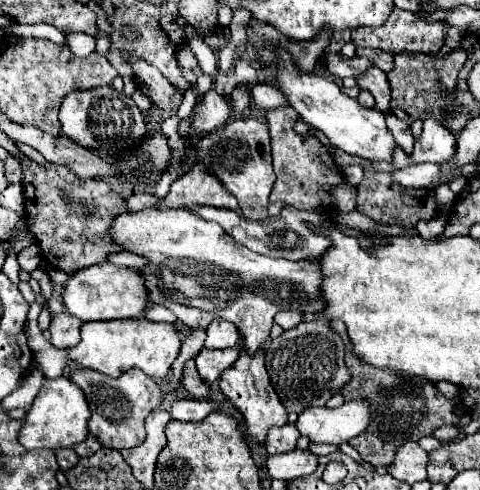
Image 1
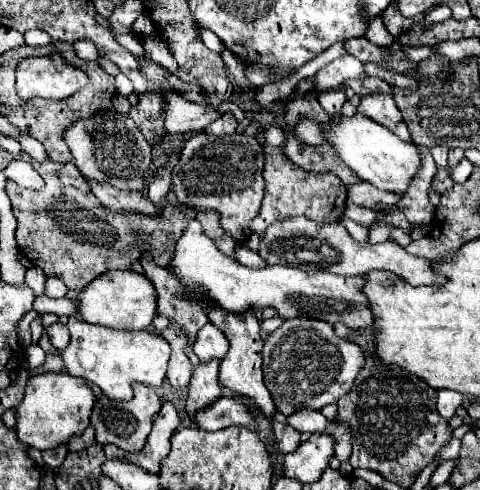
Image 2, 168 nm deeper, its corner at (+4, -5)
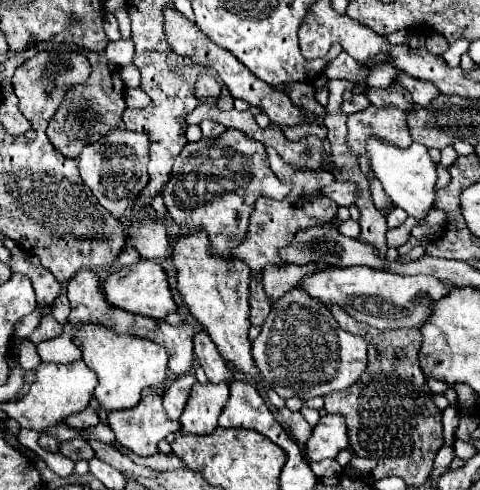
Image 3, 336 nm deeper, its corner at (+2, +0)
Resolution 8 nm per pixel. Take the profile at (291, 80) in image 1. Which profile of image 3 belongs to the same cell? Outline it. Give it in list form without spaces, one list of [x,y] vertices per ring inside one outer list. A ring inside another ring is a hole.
[[[369,136],[367,138],[367,152],[371,158],[371,168],[375,172],[375,178],[383,184],[383,190],[393,200],[393,204],[403,208],[415,220],[423,222],[427,218],[429,210],[435,208],[435,184],[437,184],[435,164],[429,158],[427,148],[413,142],[407,150],[403,150],[403,148],[391,146],[375,136]]]

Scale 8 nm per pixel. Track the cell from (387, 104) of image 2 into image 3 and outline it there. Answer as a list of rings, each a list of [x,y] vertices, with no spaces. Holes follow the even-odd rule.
[[[369,106],[367,110],[349,114],[347,128],[349,128],[347,146],[355,154],[359,170],[367,178],[375,178],[371,174],[371,164],[365,152],[367,136],[375,136],[375,138],[379,136],[385,142],[391,142],[393,146],[399,146],[399,148],[407,148],[413,142],[407,128],[407,114],[403,110],[397,110],[395,106],[387,106],[383,110]]]

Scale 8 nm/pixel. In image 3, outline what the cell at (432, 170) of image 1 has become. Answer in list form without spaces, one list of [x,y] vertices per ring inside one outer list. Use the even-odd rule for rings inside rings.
[[[335,180],[327,186],[323,186],[323,194],[327,194],[327,198],[337,202],[339,206],[351,206],[355,202],[357,188],[353,182],[337,182]]]

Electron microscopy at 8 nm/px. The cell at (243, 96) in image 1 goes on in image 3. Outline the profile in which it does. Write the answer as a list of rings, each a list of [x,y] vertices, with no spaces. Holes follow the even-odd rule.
[[[203,120],[203,122],[201,122],[201,130],[203,130],[203,136],[205,136],[205,138],[217,138],[217,136],[221,136],[227,128],[221,126],[221,124],[217,124],[217,122]]]

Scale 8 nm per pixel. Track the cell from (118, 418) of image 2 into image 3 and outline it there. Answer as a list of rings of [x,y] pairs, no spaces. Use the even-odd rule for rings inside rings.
[[[149,392],[141,398],[139,406],[131,408],[131,410],[119,410],[119,412],[111,412],[109,416],[109,428],[115,432],[115,438],[121,446],[133,450],[139,456],[153,456],[157,454],[157,444],[167,436],[177,432],[181,426],[179,422],[171,422],[165,414],[165,408],[161,404],[161,396],[157,392]]]

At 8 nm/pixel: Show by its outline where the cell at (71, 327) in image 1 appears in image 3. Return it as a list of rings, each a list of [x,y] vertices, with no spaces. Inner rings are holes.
[[[45,316],[41,320],[41,324],[27,336],[27,340],[33,344],[39,344],[43,340],[51,340],[51,338],[61,336],[61,334],[63,334],[63,326],[53,316]]]

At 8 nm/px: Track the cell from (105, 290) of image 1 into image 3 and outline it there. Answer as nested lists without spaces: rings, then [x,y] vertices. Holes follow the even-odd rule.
[[[141,258],[133,266],[125,266],[125,268],[113,272],[105,280],[103,288],[105,288],[107,302],[111,302],[113,306],[123,308],[127,312],[133,312],[133,314],[143,314],[143,316],[161,320],[167,314],[177,310],[177,304],[173,302],[173,294],[171,294],[169,282],[167,282],[167,274],[165,274],[163,266],[159,262],[155,262],[155,260]]]

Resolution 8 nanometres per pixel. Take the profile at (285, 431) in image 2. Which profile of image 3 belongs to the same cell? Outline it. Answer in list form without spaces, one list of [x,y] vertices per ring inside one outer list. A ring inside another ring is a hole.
[[[281,408],[279,414],[281,414],[283,422],[289,426],[291,436],[293,436],[299,444],[305,444],[307,438],[311,436],[311,432],[313,432],[313,426],[303,418],[303,414],[301,414],[301,412],[291,412],[289,408]]]

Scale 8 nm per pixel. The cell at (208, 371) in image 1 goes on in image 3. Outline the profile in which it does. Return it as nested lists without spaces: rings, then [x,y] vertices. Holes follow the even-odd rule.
[[[195,384],[181,414],[181,434],[211,434],[217,428],[217,418],[229,398],[227,384]]]

